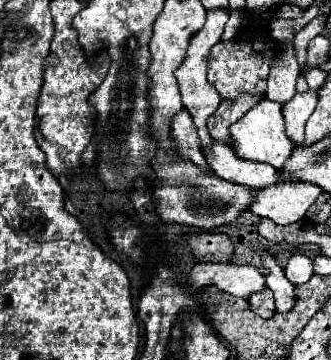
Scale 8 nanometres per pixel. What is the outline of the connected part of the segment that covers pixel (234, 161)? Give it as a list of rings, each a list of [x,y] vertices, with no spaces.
[[[213,142],[213,148],[209,152],[205,152],[205,158],[207,158],[211,170],[219,178],[229,180],[233,184],[265,188],[265,186],[273,186],[275,180],[287,180],[285,172],[281,172],[269,164],[235,158],[235,150],[225,144],[219,144],[219,142]]]

